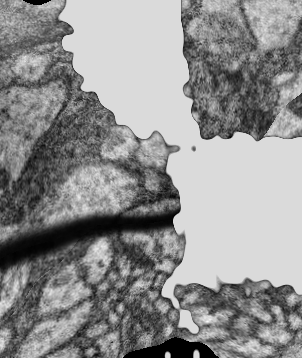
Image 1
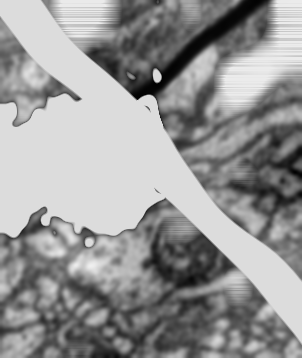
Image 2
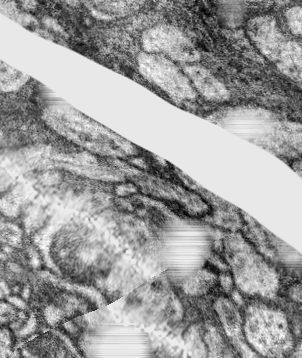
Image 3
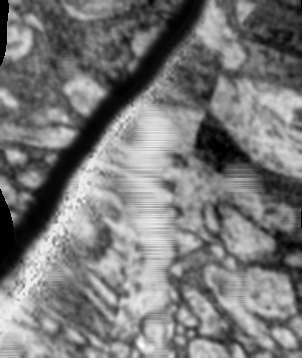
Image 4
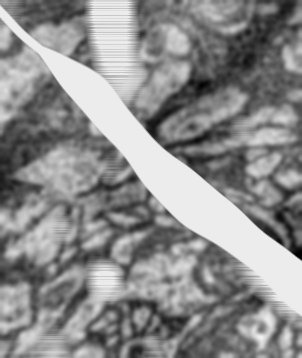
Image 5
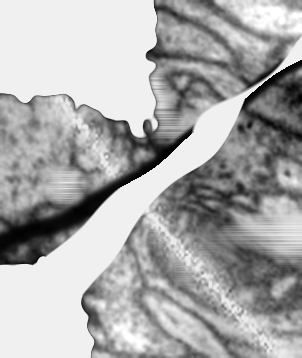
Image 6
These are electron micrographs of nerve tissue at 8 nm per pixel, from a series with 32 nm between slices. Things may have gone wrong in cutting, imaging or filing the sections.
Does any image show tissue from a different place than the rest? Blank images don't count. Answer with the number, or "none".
6

